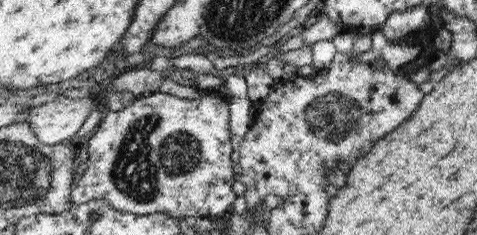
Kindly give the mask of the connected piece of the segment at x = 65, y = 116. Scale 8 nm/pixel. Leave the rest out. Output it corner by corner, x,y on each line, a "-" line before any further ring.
61,94
51,103
34,106
26,115
32,129
36,131
36,138
46,145
57,145
66,141
73,141
77,133
82,129
88,116
98,106
95,101
89,98
71,99

